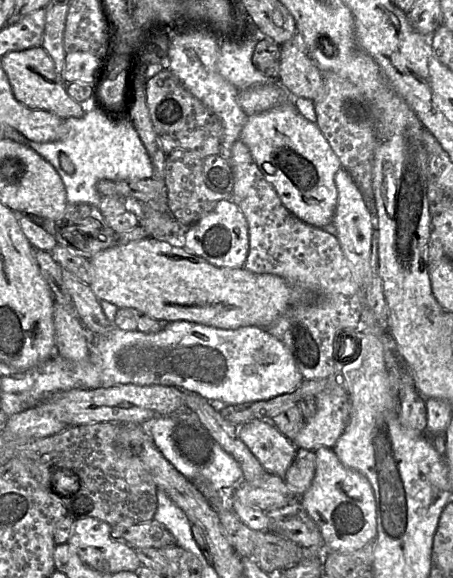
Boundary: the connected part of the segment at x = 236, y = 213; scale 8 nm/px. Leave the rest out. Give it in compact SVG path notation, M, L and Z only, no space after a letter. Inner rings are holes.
M220 200L211 212L187 228L179 245L216 267L243 267L249 251L248 222L234 202Z

